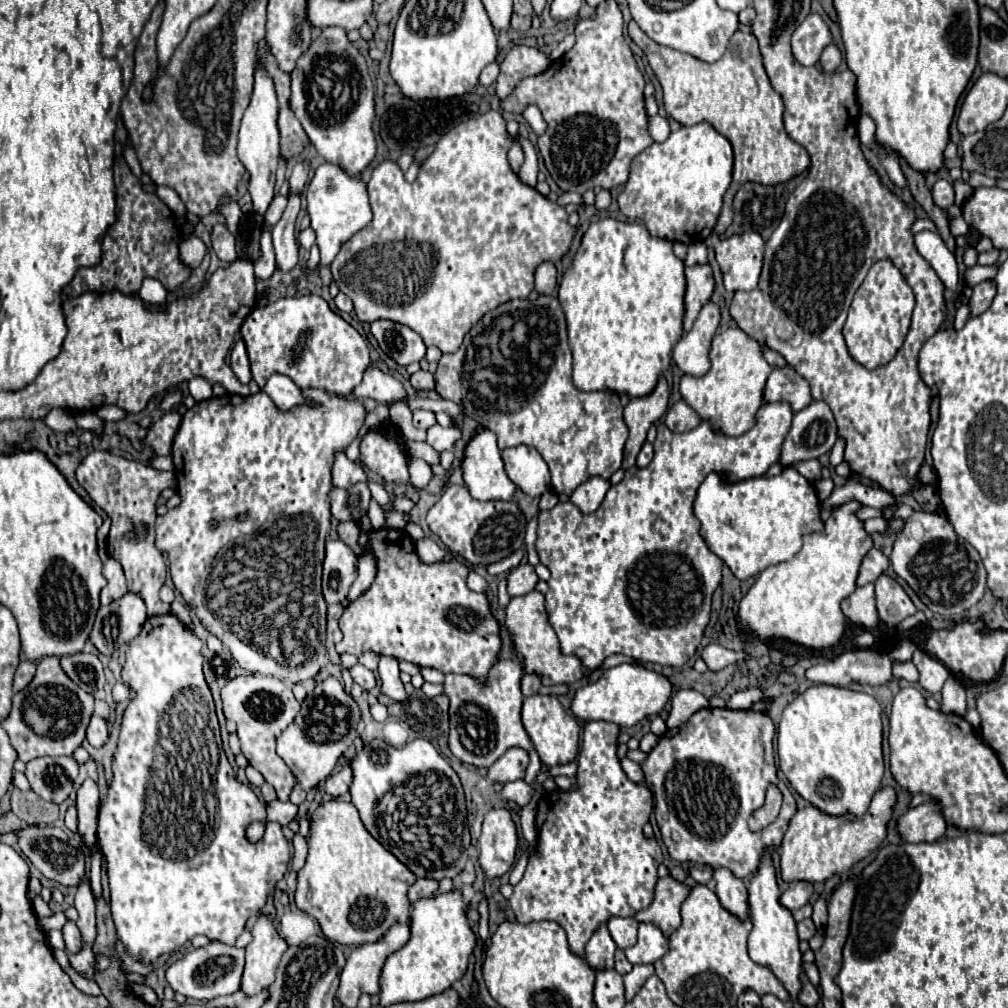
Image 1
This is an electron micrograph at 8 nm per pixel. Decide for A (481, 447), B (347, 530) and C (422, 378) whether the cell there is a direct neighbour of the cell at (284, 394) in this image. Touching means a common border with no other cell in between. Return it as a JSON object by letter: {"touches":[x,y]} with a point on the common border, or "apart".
{"A":"apart","B":"apart","C":"apart"}

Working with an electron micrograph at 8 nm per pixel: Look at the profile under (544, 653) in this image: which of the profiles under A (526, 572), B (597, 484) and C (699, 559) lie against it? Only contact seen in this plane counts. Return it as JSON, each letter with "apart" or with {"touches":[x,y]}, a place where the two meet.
{"A":{"touches":[523,595]},"B":"apart","C":{"touches":[557,636]}}

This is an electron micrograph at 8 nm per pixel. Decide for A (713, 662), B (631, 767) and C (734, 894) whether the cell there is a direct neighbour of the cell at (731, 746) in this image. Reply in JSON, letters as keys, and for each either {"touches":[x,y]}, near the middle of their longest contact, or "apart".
{"A":"apart","B":{"touches":[642,773]},"C":{"touches":[731,871]}}

